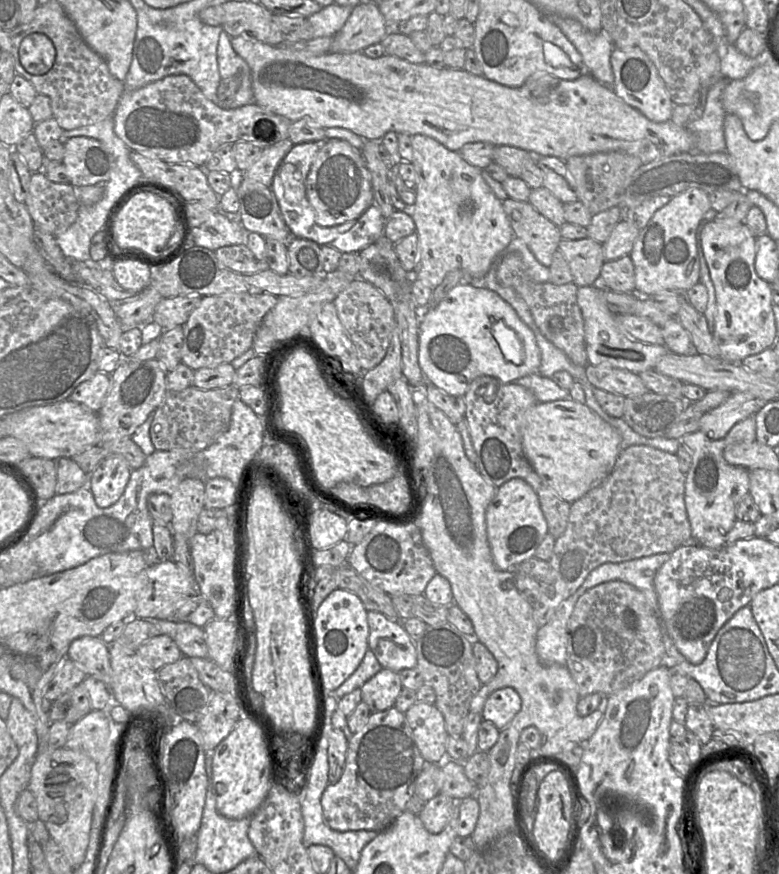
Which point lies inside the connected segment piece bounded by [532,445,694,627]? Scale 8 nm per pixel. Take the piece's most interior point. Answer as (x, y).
(639, 510)

